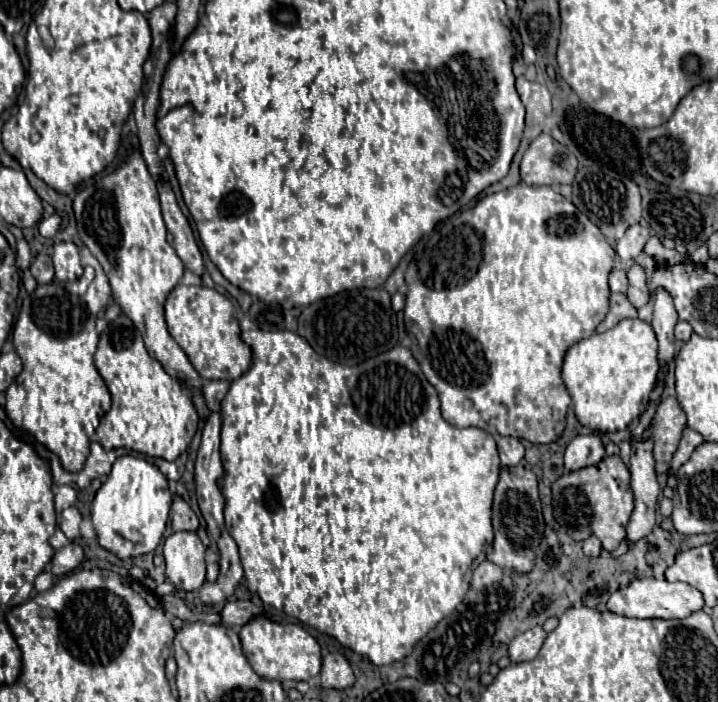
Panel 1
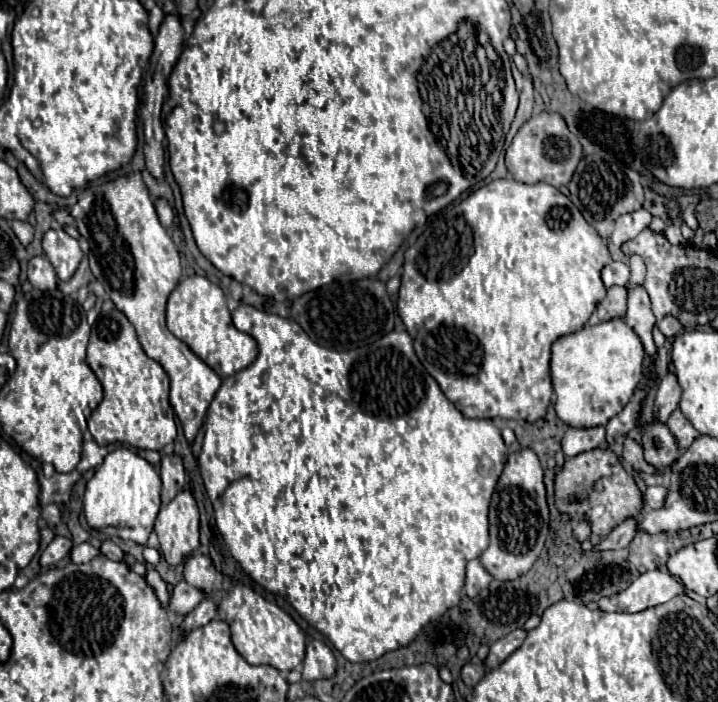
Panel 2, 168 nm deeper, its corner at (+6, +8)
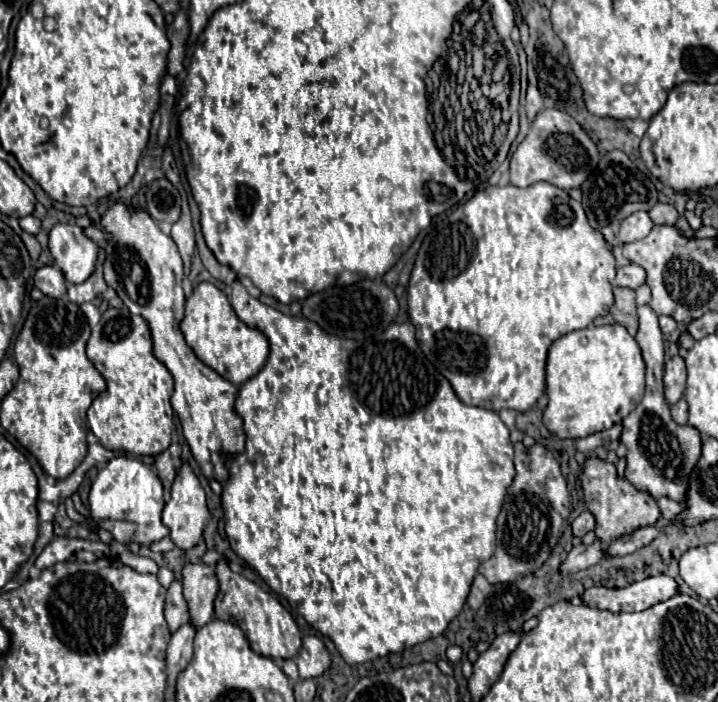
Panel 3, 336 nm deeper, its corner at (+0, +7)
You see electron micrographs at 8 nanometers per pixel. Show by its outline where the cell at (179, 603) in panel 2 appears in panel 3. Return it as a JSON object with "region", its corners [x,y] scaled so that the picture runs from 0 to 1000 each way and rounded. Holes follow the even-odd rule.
{"region":[[[240,828],[240,833],[231,839],[231,856],[228,856],[228,879],[234,887],[234,896],[242,902],[248,893],[265,885],[262,865],[253,850],[253,833],[248,828]]]}

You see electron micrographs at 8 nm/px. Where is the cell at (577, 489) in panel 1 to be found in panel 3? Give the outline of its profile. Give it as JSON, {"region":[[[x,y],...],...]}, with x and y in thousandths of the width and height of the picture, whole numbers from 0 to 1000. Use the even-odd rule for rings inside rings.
{"region":[[[819,651],[813,660],[813,677],[811,677],[811,699],[813,699],[813,717],[819,728],[830,736],[830,765],[847,776],[855,768],[880,759],[891,751],[905,751],[919,739],[919,725],[914,714],[897,702],[886,699],[883,691],[877,691],[869,679],[858,677],[858,665],[847,657],[836,657],[833,651]]]}

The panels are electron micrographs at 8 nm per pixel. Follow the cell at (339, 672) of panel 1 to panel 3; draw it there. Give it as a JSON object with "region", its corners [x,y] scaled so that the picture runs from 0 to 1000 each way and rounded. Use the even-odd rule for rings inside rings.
{"region":[[[421,907],[421,922],[412,933],[412,947],[421,967],[443,964],[460,950],[460,933],[443,907]]]}

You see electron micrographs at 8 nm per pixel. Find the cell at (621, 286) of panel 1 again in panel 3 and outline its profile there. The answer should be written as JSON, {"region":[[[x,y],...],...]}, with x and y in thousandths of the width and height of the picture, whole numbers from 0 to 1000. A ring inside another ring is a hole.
{"region":[[[886,375],[864,380],[861,389],[858,389],[858,397],[855,397],[855,406],[875,409],[875,412],[886,412],[894,403],[900,403],[900,386]]]}

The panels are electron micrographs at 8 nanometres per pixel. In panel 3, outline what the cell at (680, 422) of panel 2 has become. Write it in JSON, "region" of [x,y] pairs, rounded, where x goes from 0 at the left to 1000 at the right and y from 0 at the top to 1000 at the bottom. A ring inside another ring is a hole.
{"region":[[[947,568],[944,574],[939,574],[939,577],[933,580],[933,585],[936,585],[936,597],[939,597],[944,605],[955,605],[955,600],[958,600],[958,577],[955,577],[953,568]]]}

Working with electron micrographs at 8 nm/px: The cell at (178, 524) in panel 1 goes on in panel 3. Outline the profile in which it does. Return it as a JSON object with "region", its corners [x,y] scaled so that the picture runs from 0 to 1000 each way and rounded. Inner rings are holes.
{"region":[[[228,642],[228,645],[217,648],[214,665],[217,665],[217,671],[220,671],[220,679],[223,679],[226,691],[228,691],[228,699],[234,702],[234,699],[237,699],[237,694],[240,694],[242,679],[245,679],[245,665],[242,665],[242,660],[240,660],[237,645],[234,645],[234,642]]]}

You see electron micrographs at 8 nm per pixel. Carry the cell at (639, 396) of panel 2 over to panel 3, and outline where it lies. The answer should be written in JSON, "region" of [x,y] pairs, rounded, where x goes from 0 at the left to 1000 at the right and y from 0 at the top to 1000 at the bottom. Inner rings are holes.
{"region":[[[889,437],[889,474],[886,486],[894,497],[900,517],[900,557],[886,583],[869,597],[864,628],[872,634],[872,674],[869,679],[891,699],[900,699],[911,711],[930,708],[936,714],[955,714],[964,665],[969,665],[978,640],[978,620],[961,605],[944,605],[933,594],[930,574],[925,568],[925,483],[916,466],[916,449],[903,437]]]}

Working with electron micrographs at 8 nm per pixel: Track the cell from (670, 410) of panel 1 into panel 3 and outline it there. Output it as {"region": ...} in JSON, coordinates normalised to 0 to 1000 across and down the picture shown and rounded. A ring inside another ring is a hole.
{"region":[[[939,506],[928,517],[928,531],[925,531],[925,560],[928,560],[928,574],[936,577],[942,574],[955,554],[955,520],[947,506]]]}

